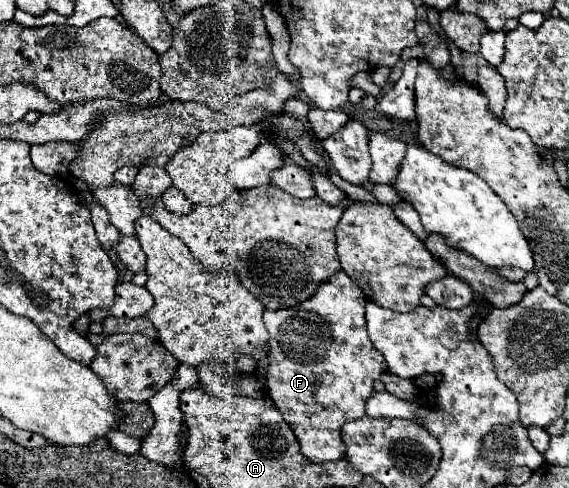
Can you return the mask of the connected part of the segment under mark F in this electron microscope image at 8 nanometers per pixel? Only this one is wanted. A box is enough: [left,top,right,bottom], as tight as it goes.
[264,270,388,462]

